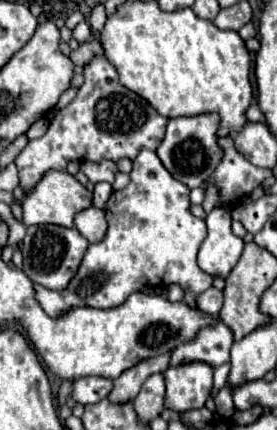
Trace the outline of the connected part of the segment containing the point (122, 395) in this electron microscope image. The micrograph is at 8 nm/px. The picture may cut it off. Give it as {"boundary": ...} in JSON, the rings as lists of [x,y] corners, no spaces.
{"boundary":[[[166,352],[164,356],[156,356],[156,360],[142,360],[140,364],[128,368],[128,372],[122,372],[114,380],[114,390],[110,392],[108,398],[112,402],[126,402],[136,398],[144,380],[156,372],[164,372],[168,368],[168,362],[170,362],[170,352]]]}

